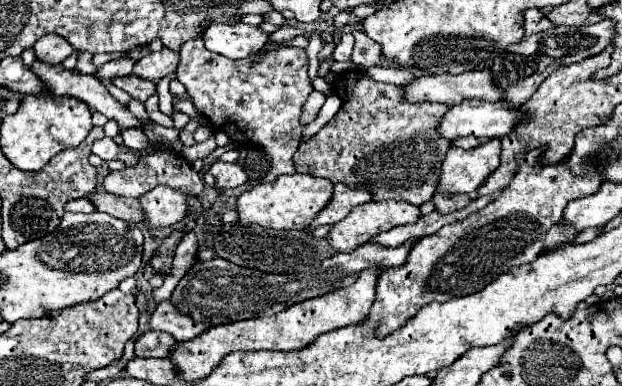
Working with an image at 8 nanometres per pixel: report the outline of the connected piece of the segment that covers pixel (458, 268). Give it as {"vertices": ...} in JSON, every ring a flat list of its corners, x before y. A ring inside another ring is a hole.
{"vertices":[[537,150,521,152,515,158,517,158,517,164,519,164,519,170,513,174,509,186,501,190,499,198,491,200,477,214,473,214,473,216,469,216,461,222,449,224,433,236,425,236,425,238,417,240,413,244,405,264,401,264,397,268,381,270,379,278,377,278,375,302,371,306,369,316,365,318,365,322,371,320,371,322,377,324,377,330,375,330,377,338,383,338,383,336,391,334,393,330,399,330,401,326,405,326,405,322,409,318,413,318,425,304,429,304,433,300,435,302,447,302,447,300,453,300,453,298,459,298,459,296,479,292,487,284,497,280,501,274,511,270,513,266,533,262,543,250,545,234,549,232,549,228,553,224,559,222,567,202,571,202,573,198,595,194,599,190,601,178,597,178,597,174,585,174,585,178,577,178,569,172,569,168,563,162,557,162,553,166,537,166,537,162,533,162,533,158,537,158]]}

